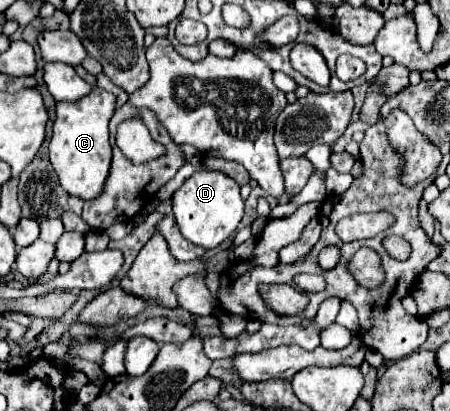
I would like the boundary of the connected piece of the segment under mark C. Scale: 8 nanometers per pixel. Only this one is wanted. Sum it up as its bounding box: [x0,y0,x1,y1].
[49,87,115,199]

